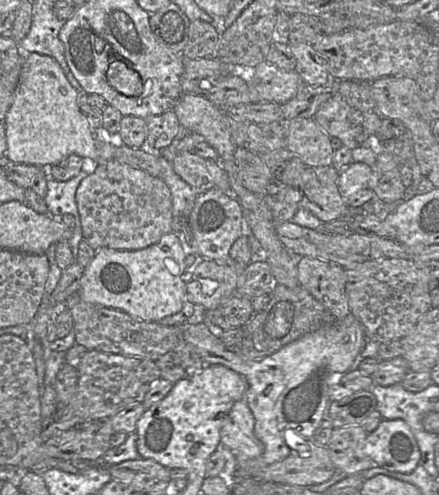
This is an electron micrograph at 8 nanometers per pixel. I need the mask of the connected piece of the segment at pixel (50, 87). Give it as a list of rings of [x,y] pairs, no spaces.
[[[35,52],[28,54],[22,65],[12,104],[6,114],[5,156],[15,164],[43,167],[57,164],[68,155],[76,154],[82,158],[91,158],[97,163],[117,160],[161,178],[163,167],[159,154],[147,147],[130,148],[118,134],[112,134],[113,141],[99,139],[97,129],[80,110],[77,100],[77,90],[54,58]]]

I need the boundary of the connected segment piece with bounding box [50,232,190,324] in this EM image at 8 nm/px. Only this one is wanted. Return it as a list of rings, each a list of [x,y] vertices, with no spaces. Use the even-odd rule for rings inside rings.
[[[175,233],[164,234],[160,240],[143,249],[138,250],[116,250],[102,247],[96,250],[95,256],[90,265],[83,271],[79,289],[70,295],[65,303],[58,303],[52,307],[50,322],[54,322],[57,316],[65,310],[72,308],[79,301],[95,303],[116,310],[122,310],[132,318],[145,322],[158,322],[166,317],[180,312],[186,301],[187,272],[190,268],[185,263],[186,254]],[[165,259],[173,259],[180,266],[180,275],[170,273],[165,265]]]

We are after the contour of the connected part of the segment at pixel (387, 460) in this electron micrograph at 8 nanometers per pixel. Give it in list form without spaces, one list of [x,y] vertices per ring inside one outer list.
[[[382,419],[378,427],[368,433],[365,453],[377,466],[399,473],[412,472],[420,464],[421,459],[417,440],[408,424],[402,419]]]

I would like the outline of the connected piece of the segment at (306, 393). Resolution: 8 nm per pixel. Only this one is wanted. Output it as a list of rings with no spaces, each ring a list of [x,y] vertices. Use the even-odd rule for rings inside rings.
[[[351,313],[348,316],[346,316],[344,319],[334,320],[332,323],[326,324],[321,328],[317,329],[316,331],[305,334],[299,339],[283,346],[281,349],[279,349],[275,353],[261,360],[245,360],[242,357],[240,357],[238,354],[236,354],[234,351],[230,350],[227,346],[224,345],[222,340],[218,336],[218,333],[215,331],[215,329],[209,326],[205,321],[197,324],[184,324],[184,340],[187,344],[192,345],[195,348],[195,350],[201,355],[201,357],[203,358],[206,364],[223,364],[228,368],[231,368],[236,372],[242,374],[248,382],[248,389],[246,392],[246,401],[255,417],[255,434],[257,438],[263,443],[264,451],[257,458],[239,459],[237,457],[237,470],[235,471],[235,478],[250,478],[254,473],[258,472],[259,470],[262,470],[263,468],[266,468],[267,466],[275,462],[281,461],[292,454],[301,453],[302,451],[304,451],[304,449],[307,449],[307,446],[306,446],[306,443],[304,443],[304,440],[302,441],[299,440],[299,444],[301,445],[299,446],[298,444],[293,443],[292,440],[290,439],[292,444],[298,446],[298,448],[295,447],[295,449],[292,449],[291,446],[286,441],[285,431],[288,429],[292,429],[292,430],[298,431],[298,433],[304,438],[313,438],[316,429],[318,428],[322,420],[325,417],[327,417],[327,409],[330,404],[330,398],[329,398],[330,386],[335,384],[339,380],[339,378],[346,372],[356,369],[357,364],[361,359],[361,352],[366,342],[368,341],[360,322]]]

